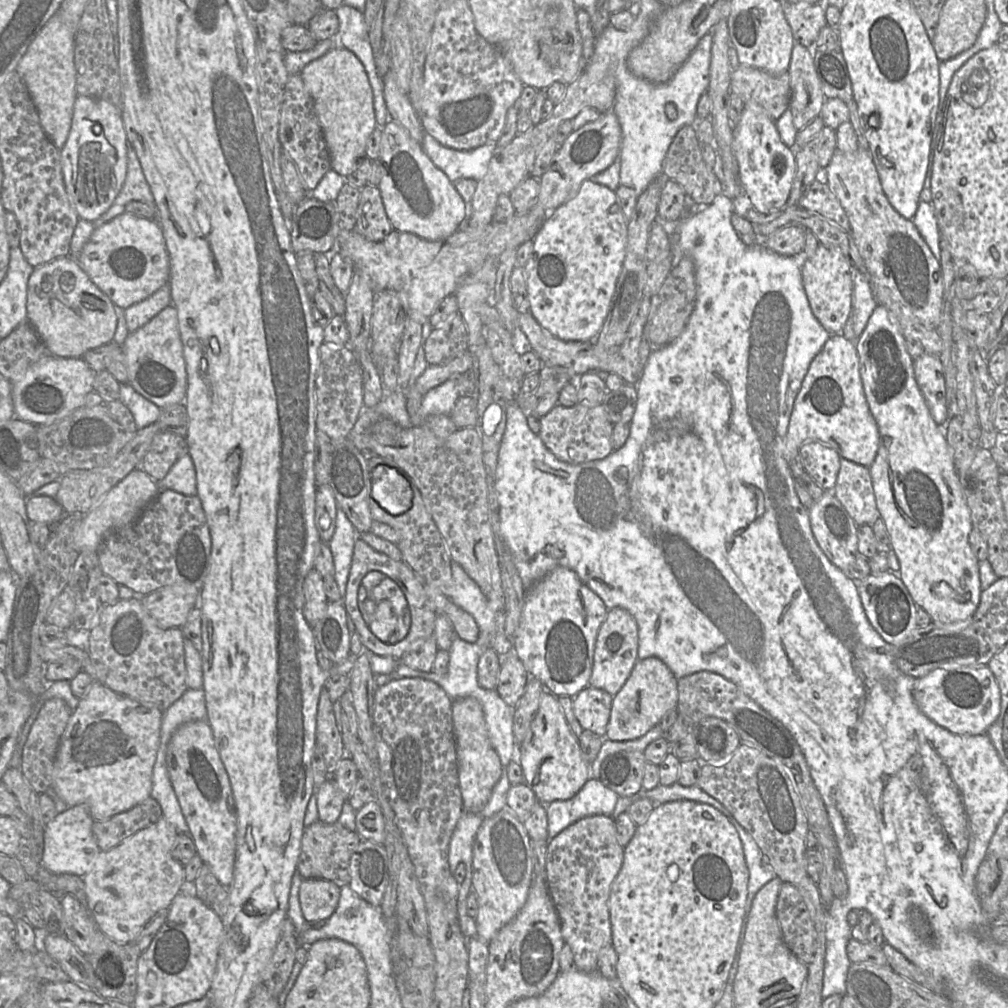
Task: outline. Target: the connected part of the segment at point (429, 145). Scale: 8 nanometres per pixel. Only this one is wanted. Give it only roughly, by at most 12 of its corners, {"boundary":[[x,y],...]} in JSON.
{"boundary":[[424,133],[422,147],[453,183],[482,179],[497,142],[461,151]]}

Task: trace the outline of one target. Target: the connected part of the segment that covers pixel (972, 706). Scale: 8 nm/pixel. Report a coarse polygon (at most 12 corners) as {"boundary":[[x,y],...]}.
{"boundary":[[987,665],[915,680],[925,716],[957,735],[985,734],[1001,709]]}

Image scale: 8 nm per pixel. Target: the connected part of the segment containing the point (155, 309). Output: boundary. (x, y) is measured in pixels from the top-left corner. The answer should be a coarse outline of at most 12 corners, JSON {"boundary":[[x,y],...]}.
{"boundary":[[170,284],[125,309],[129,333],[172,303]]}

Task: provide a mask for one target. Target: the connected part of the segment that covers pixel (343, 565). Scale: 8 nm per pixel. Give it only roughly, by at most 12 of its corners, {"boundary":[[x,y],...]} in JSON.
{"boundary":[[337,504],[335,531],[328,546],[334,579],[346,592],[359,532]]}

